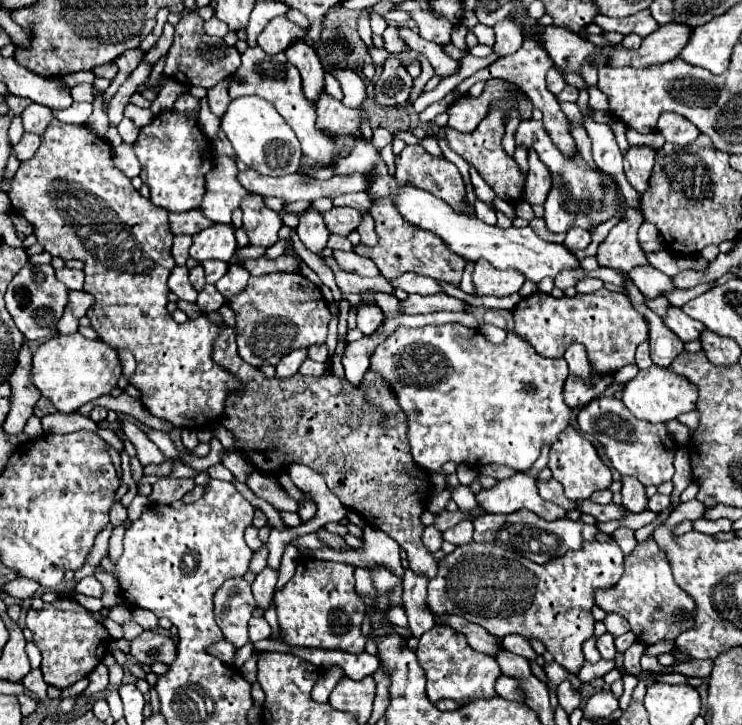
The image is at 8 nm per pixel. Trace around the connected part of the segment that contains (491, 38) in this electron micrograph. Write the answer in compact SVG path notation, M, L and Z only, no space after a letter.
M477 25L475 29L473 29L473 33L475 33L475 37L479 39L479 43L481 45L493 45L495 43L495 33L493 33L493 29L491 27L485 27L485 25Z

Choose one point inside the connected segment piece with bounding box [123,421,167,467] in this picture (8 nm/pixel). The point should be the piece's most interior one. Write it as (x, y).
(148, 453)

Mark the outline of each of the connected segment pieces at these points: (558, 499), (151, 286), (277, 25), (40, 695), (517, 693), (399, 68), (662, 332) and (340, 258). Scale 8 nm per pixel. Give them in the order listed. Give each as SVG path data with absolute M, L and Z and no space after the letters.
M539 479L539 493L541 493L541 497L543 497L545 501L553 501L555 505L563 507L565 511L575 511L575 509L577 509L575 503L569 501L569 499L563 495L563 487L561 487L561 483L555 481L555 479L549 479L549 481L541 481L541 479Z
M57 119L49 123L45 141L33 159L23 161L19 173L15 173L15 177L7 183L11 207L35 225L33 229L37 243L41 243L51 255L59 255L61 259L79 259L85 263L83 289L95 297L95 303L87 311L91 327L109 347L127 349L135 355L137 369L131 385L143 393L143 405L155 417L161 417L175 427L195 431L211 429L217 419L221 419L231 391L239 391L243 383L211 359L215 339L219 337L219 331L227 327L225 323L211 323L207 315L185 323L175 323L167 311L167 277L175 267L175 261L171 259L173 233L169 229L169 211L163 211L149 199L141 197L131 185L131 179L117 171L111 161L111 147L105 139L93 135L85 125L69 125Z
M283 15L271 19L265 29L261 31L257 43L259 47L267 53L267 55L275 55L285 51L293 41L303 39L305 37L305 29L299 29L297 25L293 25L291 21L287 21Z
M31 669L31 671L23 677L21 683L25 685L25 689L27 689L29 693L35 695L35 703L37 703L37 707L41 707L43 701L47 699L47 683L43 681L41 669Z
M501 675L501 677L497 679L497 683L495 683L495 691L497 691L497 695L501 695L501 697L507 699L507 701L519 701L519 703L525 701L519 683L517 683L515 679L511 679L511 677Z
M391 55L385 61L383 73L377 81L377 93L375 93L377 101L383 105L405 103L409 99L411 89L413 89L413 77L409 75L407 67L395 55Z
M621 271L621 277L625 279L625 289L627 289L627 297L633 303L633 307L639 311L639 315L643 315L643 319L647 319L647 327L649 327L649 345L651 345L651 359L655 365L659 367L669 367L669 363L683 351L683 343L681 339L663 323L663 319L653 313L647 305L643 295L639 295L639 289L631 283L629 273Z
M335 249L333 257L335 257L335 261L339 263L339 267L343 271L351 271L351 273L361 275L361 277L377 277L379 275L379 269L375 267L375 263L371 259L367 259L367 257L355 255L355 251L345 253L341 249Z

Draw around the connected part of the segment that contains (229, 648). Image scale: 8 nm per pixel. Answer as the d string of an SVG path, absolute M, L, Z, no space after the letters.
M226 640L210 645L207 651L211 651L219 659L223 659L225 663L231 663L231 659L233 659L233 645L227 643Z

